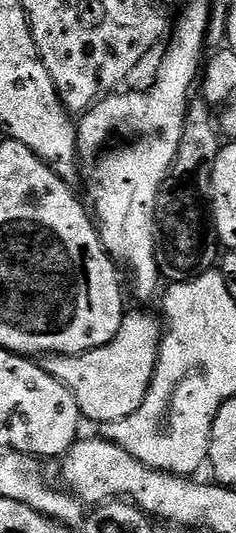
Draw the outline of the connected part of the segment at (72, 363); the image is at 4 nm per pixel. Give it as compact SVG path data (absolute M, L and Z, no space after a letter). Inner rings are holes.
M129 311L121 320L119 331L111 343L86 353L76 353L74 357L49 355L44 358L43 364L47 375L59 379L59 383L75 395L82 418L86 422L98 421L98 426L104 427L111 421L122 421L127 419L127 415L135 415L143 399L147 399L159 359L162 336L163 321L158 314L156 317L153 313Z

